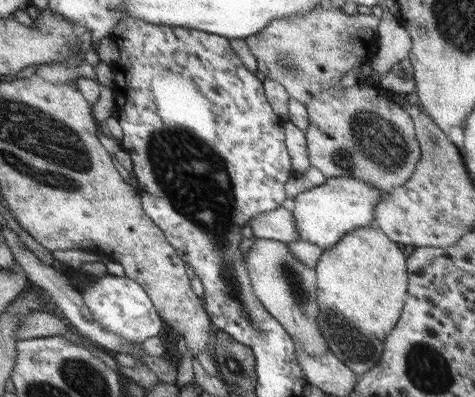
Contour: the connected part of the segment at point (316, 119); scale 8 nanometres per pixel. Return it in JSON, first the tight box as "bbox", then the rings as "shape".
{"bbox":[306,83,423,193],"shape":[[[365,83],[351,88],[339,85],[320,91],[306,107],[309,117],[306,133],[309,161],[312,169],[321,172],[326,178],[355,177],[386,193],[408,182],[416,173],[423,156],[415,123],[408,112],[393,102],[391,91],[382,86],[368,87]]]}

